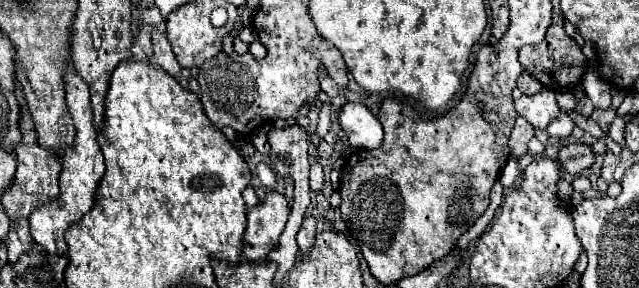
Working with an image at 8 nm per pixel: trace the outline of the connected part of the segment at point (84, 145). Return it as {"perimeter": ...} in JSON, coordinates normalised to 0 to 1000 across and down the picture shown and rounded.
{"perimeter":[[[110,236],[110,250],[103,250],[103,354],[106,354],[106,382],[110,382],[116,438],[119,438],[119,479],[116,479],[116,507],[103,514],[100,535],[94,542],[94,563],[97,563],[94,681],[91,681],[91,694],[75,701],[66,722],[53,729],[44,764],[53,840],[63,847],[75,882],[85,882],[85,889],[103,889],[106,847],[100,833],[100,813],[113,778],[122,778],[135,736],[141,736],[141,722],[147,715],[147,694],[150,694],[153,625],[160,625],[160,611],[166,597],[163,542],[160,542],[160,521],[150,486],[153,465],[144,431],[141,319],[116,236]]]}

